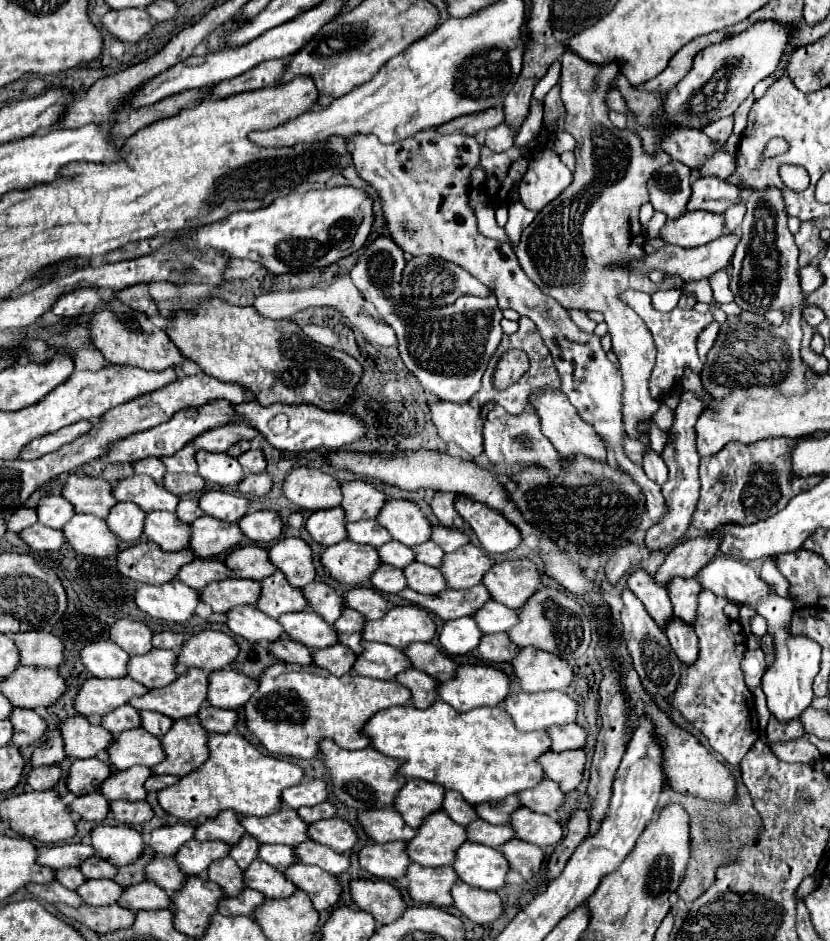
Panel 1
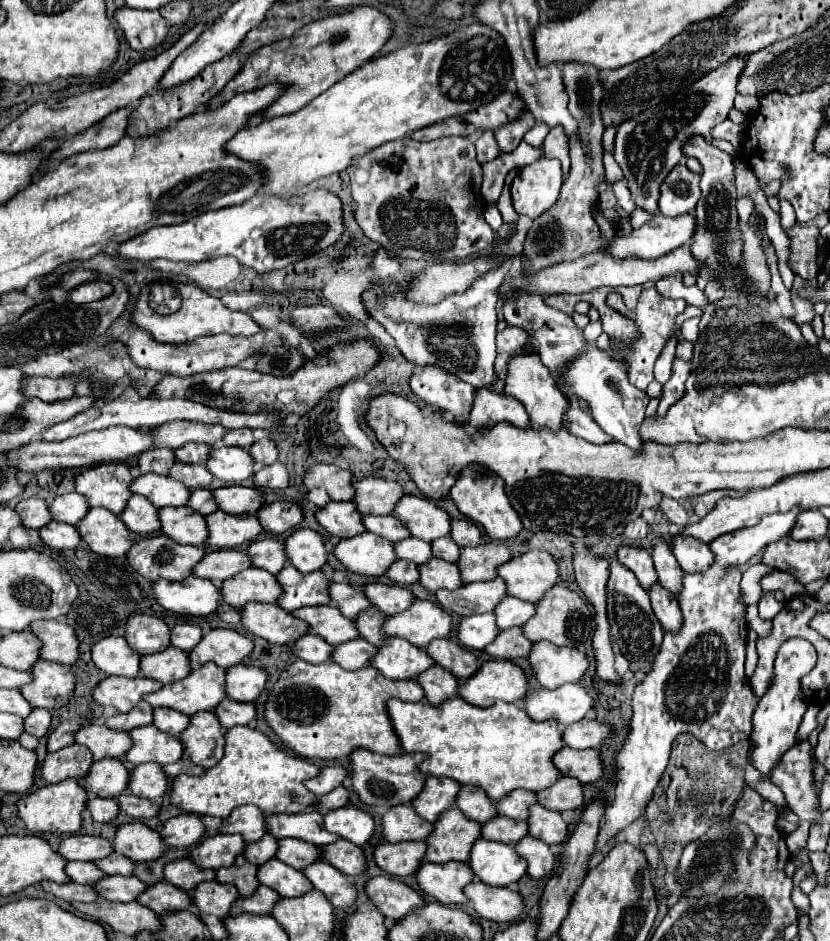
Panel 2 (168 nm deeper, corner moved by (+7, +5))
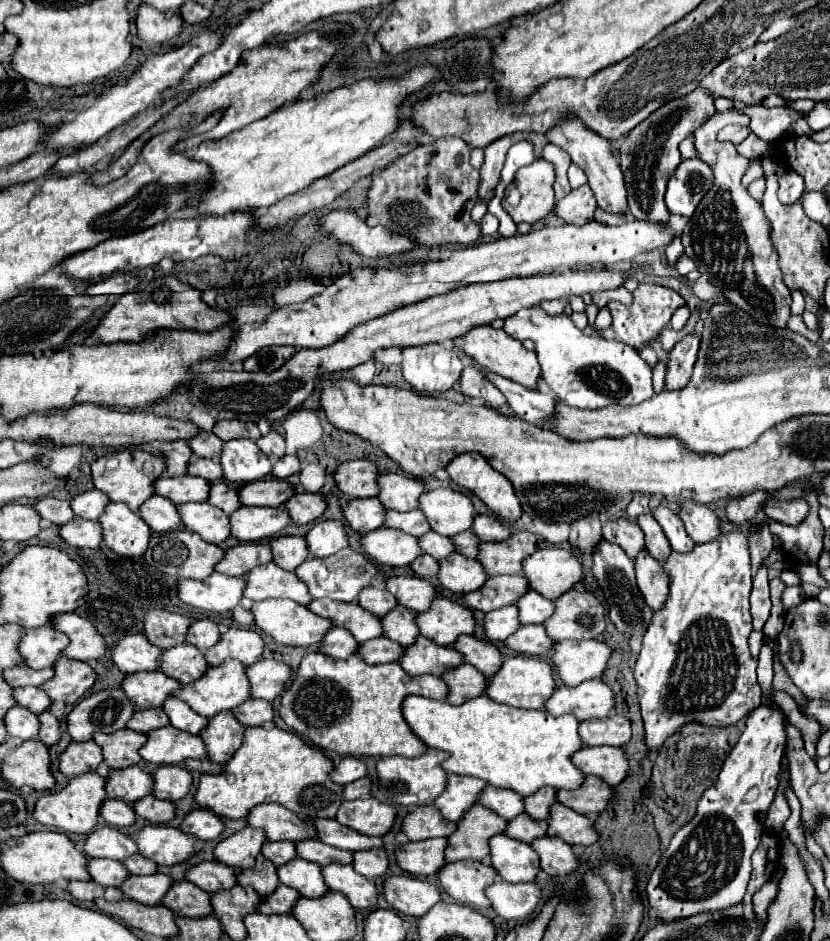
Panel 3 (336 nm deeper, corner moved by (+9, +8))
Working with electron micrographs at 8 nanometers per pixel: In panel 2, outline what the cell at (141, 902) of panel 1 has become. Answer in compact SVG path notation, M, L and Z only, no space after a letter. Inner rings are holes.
M169 882L153 884L145 894L141 894L141 898L137 898L137 902L145 904L159 916L177 912L177 910L189 910L193 906L193 898L189 896L189 892L179 890Z

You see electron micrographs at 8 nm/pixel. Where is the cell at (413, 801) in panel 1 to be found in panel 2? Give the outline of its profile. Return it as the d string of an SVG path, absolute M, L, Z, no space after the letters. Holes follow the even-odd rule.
M429 776L425 790L417 796L417 800L413 800L413 806L425 820L437 822L447 808L455 806L459 790L461 784L453 782L453 778Z

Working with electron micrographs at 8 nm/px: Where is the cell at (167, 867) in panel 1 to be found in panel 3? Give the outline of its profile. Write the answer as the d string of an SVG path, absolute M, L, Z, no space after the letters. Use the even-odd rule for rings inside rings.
M203 861L185 871L185 879L199 885L207 893L231 889L237 883L235 877L237 877L237 871L219 861Z

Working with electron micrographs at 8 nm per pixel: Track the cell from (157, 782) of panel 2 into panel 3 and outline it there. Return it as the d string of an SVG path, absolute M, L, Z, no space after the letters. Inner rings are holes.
M159 765L153 773L153 795L167 801L177 801L191 789L191 773L177 765Z

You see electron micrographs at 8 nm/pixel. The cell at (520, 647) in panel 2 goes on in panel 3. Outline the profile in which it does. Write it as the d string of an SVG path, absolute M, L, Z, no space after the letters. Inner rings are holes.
M521 625L515 635L509 635L503 641L511 651L527 653L535 657L549 657L553 641L547 637L543 625Z

